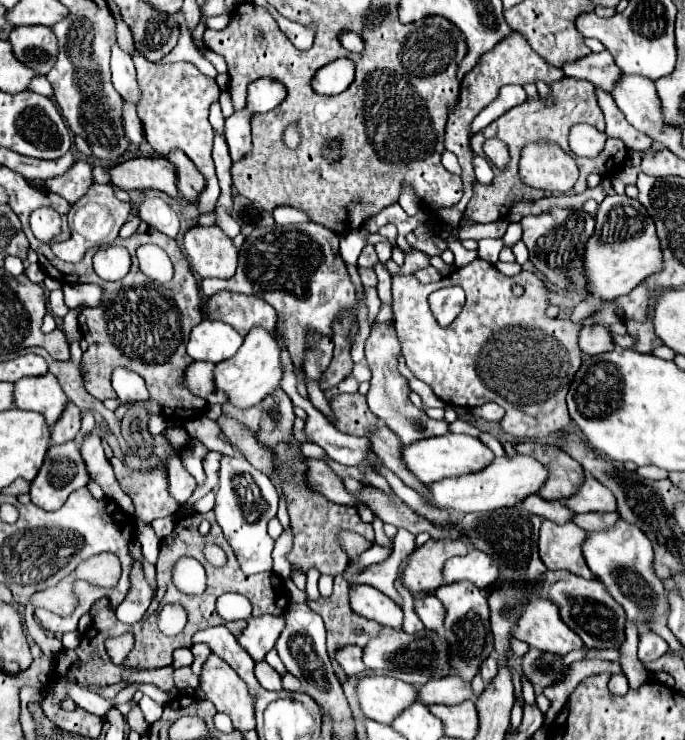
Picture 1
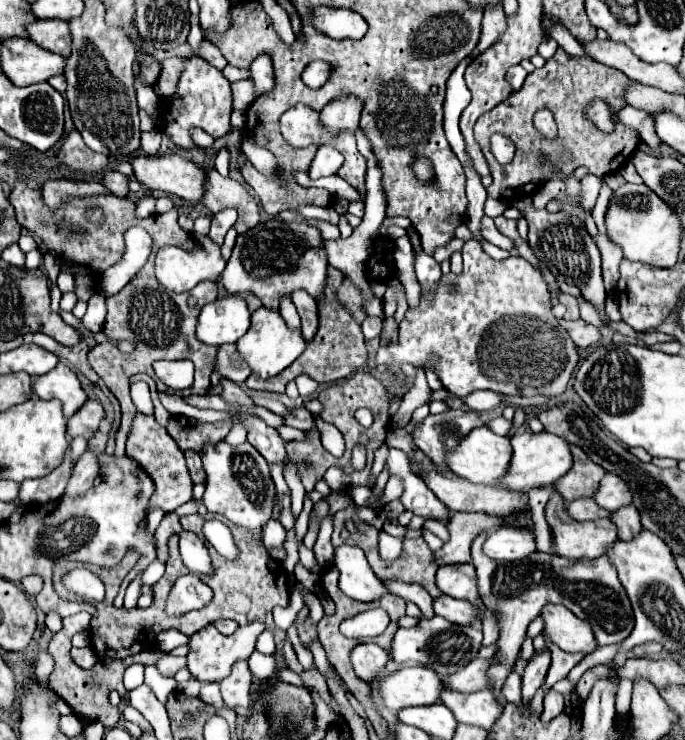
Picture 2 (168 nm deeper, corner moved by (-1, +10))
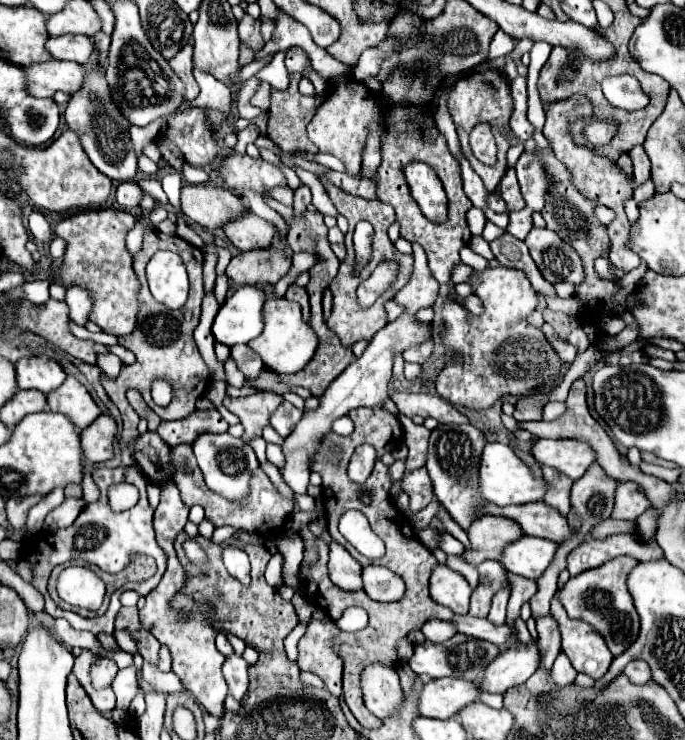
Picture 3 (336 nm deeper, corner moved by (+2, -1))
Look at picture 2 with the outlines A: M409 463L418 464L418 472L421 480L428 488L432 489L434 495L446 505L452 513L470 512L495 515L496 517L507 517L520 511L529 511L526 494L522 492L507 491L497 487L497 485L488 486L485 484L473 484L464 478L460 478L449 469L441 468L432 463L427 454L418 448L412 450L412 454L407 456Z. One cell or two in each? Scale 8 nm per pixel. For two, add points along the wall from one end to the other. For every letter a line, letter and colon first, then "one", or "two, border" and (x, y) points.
A: one

